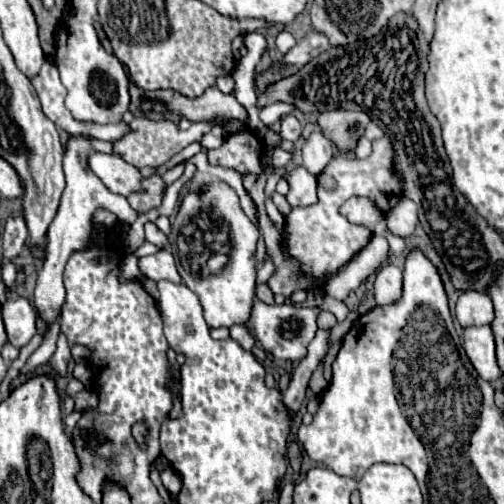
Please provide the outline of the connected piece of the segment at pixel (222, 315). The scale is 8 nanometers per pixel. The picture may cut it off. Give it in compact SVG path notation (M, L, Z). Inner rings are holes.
M225 181L189 189L171 225L169 245L183 283L197 293L209 327L231 327L249 319L255 297L255 249L261 229L239 205L239 195Z

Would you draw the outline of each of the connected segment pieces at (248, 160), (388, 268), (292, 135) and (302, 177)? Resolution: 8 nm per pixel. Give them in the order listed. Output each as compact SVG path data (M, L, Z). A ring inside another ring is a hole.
M243 129L237 135L227 137L227 141L219 147L209 151L209 163L231 167L243 175L247 173L261 173L261 143L249 129Z
M393 263L383 265L375 277L375 299L379 305L393 305L401 299L403 277L401 269Z
M289 115L289 117L283 117L281 119L281 129L279 129L279 135L281 139L287 139L287 141L297 141L301 137L301 125L299 121Z
M295 167L293 171L289 171L287 181L289 181L287 193L289 205L305 207L317 201L317 179L305 167Z

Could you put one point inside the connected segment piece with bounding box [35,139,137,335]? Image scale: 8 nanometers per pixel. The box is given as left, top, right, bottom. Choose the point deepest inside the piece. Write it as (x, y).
(85, 193)

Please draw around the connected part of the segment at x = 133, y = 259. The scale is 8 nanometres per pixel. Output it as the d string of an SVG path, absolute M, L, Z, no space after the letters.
M127 255L121 263L121 279L129 281L129 279L139 279L143 281L143 273L139 269L139 257L137 255Z

